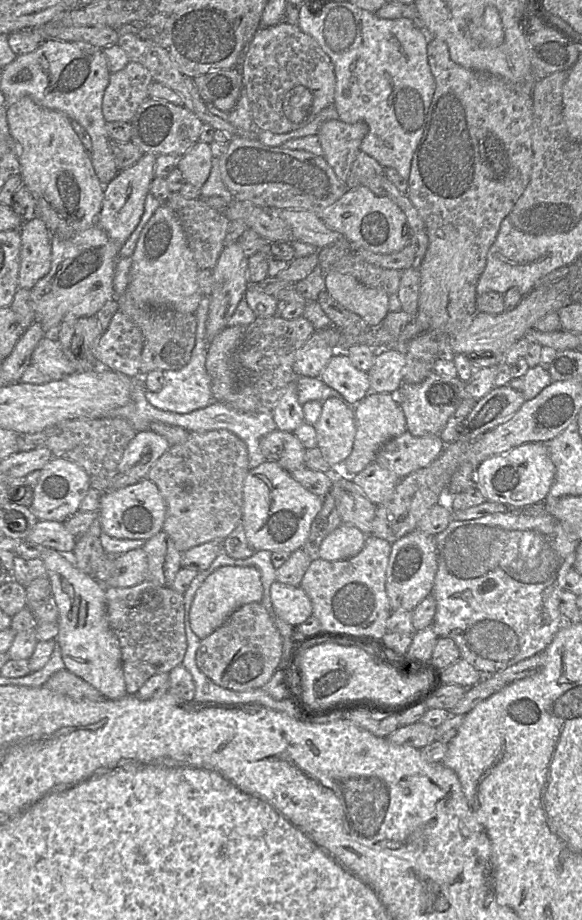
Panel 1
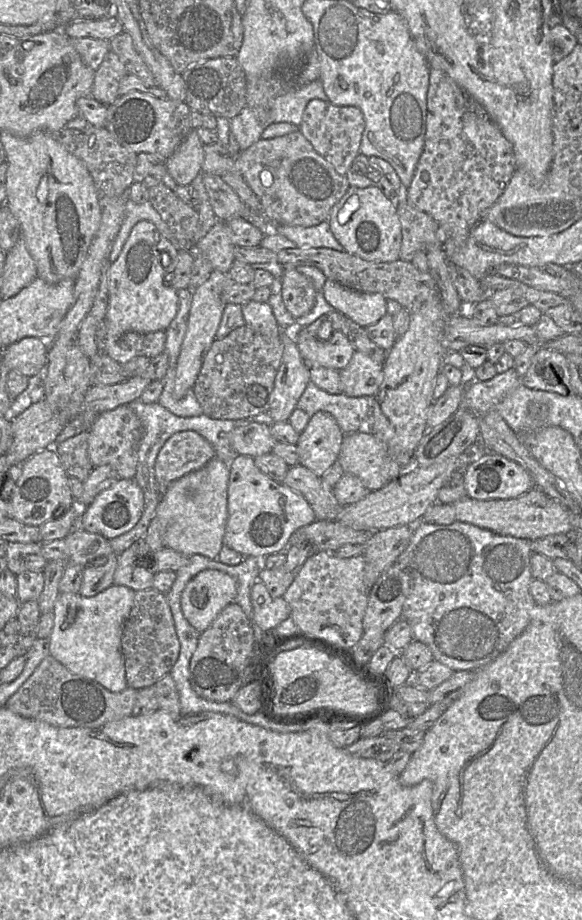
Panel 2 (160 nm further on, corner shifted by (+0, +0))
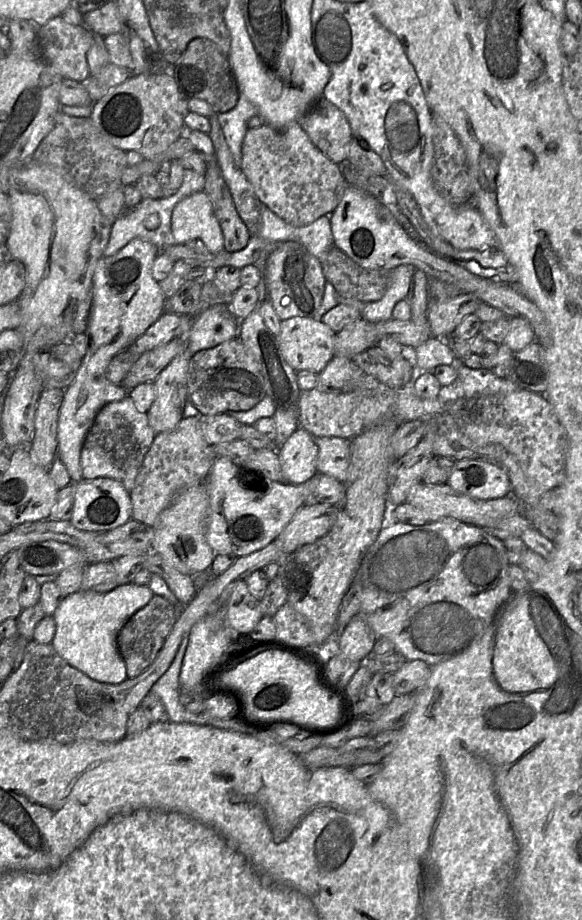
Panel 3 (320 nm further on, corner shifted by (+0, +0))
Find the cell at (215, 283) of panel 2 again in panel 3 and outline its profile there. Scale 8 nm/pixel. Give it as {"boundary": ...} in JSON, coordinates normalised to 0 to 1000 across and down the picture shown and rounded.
{"boundary":[[[316,372],[314,378],[263,415],[266,434],[253,447],[253,453],[266,472],[297,467],[313,457],[330,387]]]}

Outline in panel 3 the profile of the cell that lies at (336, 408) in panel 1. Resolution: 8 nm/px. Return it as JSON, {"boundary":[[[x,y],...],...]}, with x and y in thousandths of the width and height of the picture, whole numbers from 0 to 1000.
{"boundary":[[[514,463],[476,489],[488,524],[522,525],[545,513],[546,487],[527,467]]]}

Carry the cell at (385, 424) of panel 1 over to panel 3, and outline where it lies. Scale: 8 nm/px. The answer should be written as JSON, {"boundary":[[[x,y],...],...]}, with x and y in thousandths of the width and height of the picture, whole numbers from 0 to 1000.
{"boundary":[[[376,496],[369,498],[352,522],[359,539],[354,586],[371,601],[414,605],[454,596],[490,574],[509,555],[524,549],[533,537],[534,520],[519,526],[498,526],[495,524],[455,522],[457,520],[447,518],[442,514],[435,515],[431,512],[436,511],[416,509],[395,499]]]}

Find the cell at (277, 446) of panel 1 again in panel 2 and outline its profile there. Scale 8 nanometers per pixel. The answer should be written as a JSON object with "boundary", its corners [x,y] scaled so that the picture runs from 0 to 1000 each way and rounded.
{"boundary":[[[430,459],[405,464],[397,471],[397,485],[414,495],[442,497],[467,491],[476,479],[466,473],[464,462]]]}

